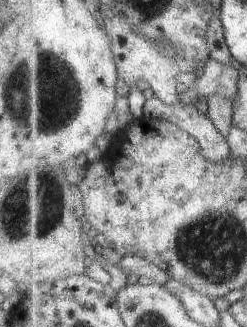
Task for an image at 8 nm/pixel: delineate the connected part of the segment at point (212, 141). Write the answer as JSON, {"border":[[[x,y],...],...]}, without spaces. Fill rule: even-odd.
{"border":[[[153,96],[146,100],[144,118],[176,123],[201,142],[210,160],[221,163],[231,154],[227,136],[216,126],[215,120],[209,114],[200,112],[196,105],[180,101],[173,105],[166,104],[160,97]]]}

